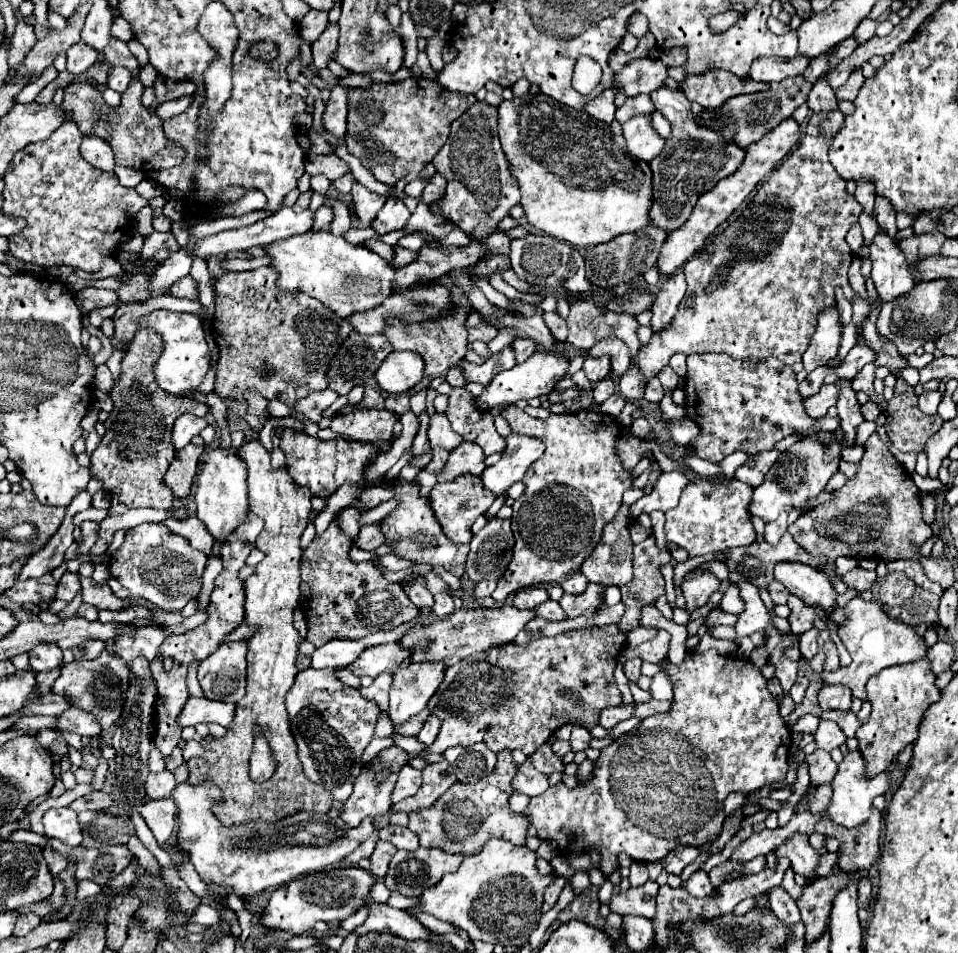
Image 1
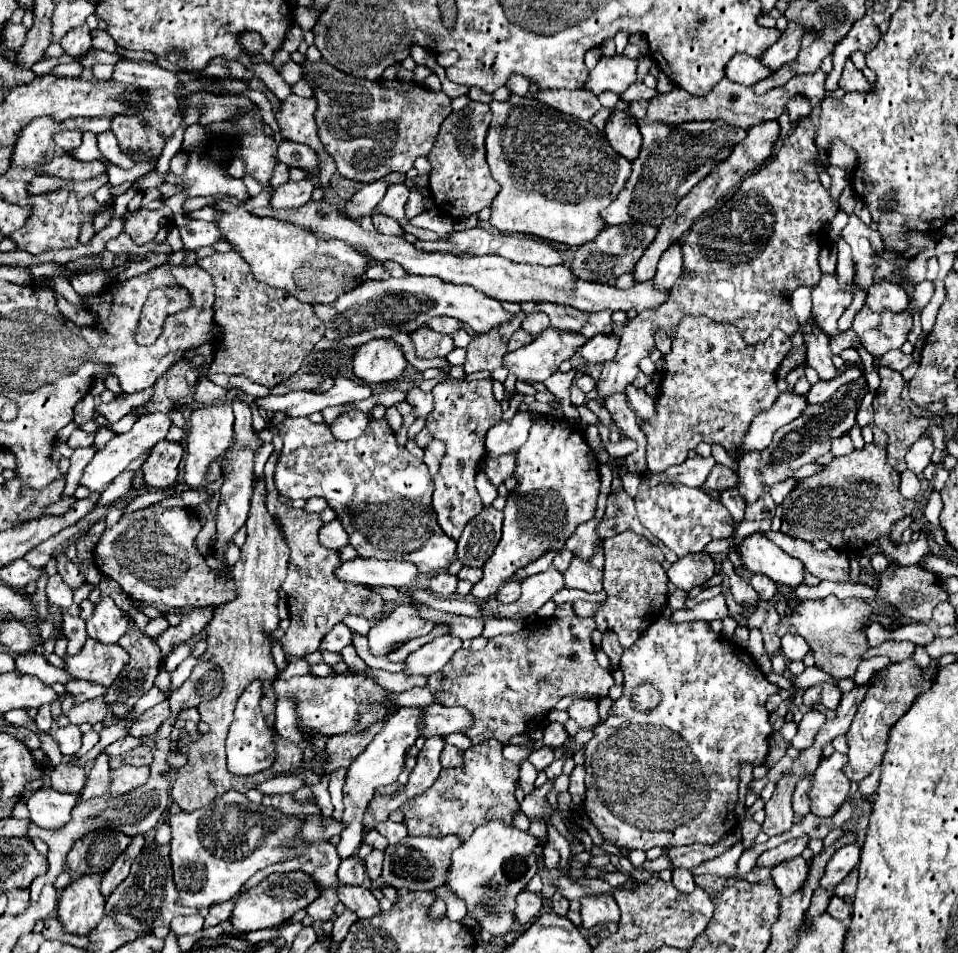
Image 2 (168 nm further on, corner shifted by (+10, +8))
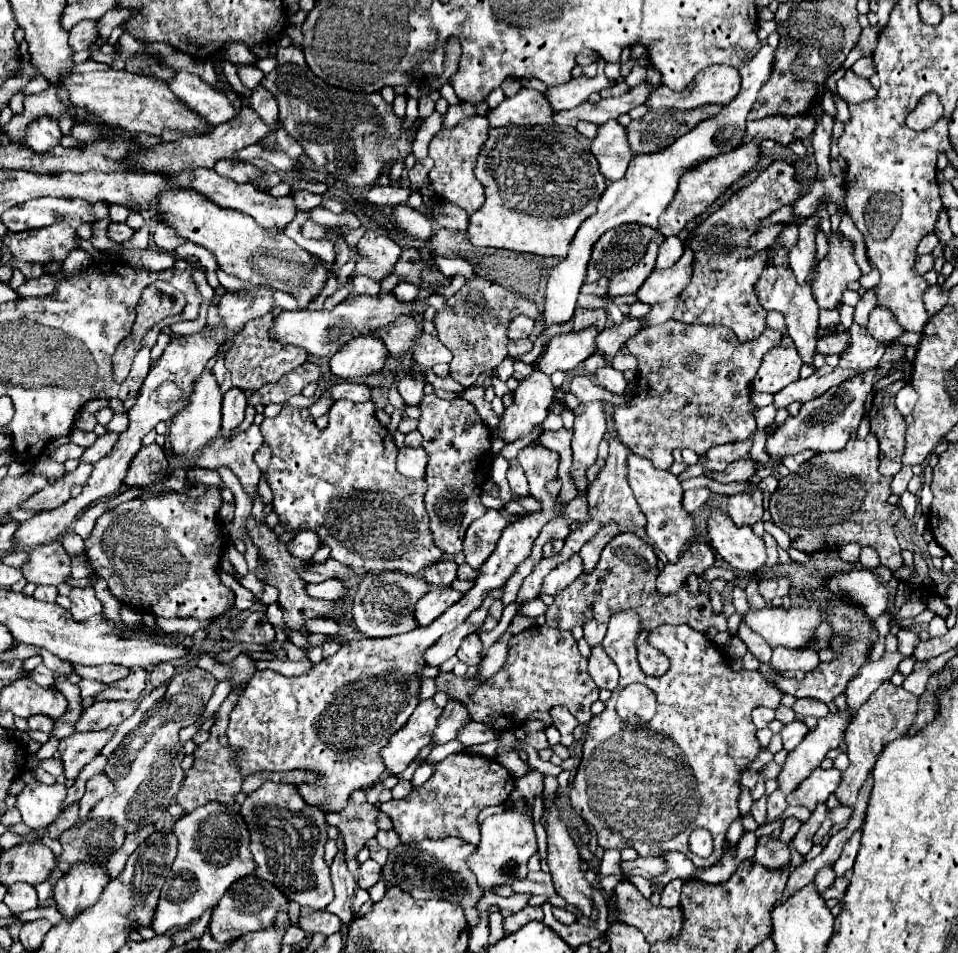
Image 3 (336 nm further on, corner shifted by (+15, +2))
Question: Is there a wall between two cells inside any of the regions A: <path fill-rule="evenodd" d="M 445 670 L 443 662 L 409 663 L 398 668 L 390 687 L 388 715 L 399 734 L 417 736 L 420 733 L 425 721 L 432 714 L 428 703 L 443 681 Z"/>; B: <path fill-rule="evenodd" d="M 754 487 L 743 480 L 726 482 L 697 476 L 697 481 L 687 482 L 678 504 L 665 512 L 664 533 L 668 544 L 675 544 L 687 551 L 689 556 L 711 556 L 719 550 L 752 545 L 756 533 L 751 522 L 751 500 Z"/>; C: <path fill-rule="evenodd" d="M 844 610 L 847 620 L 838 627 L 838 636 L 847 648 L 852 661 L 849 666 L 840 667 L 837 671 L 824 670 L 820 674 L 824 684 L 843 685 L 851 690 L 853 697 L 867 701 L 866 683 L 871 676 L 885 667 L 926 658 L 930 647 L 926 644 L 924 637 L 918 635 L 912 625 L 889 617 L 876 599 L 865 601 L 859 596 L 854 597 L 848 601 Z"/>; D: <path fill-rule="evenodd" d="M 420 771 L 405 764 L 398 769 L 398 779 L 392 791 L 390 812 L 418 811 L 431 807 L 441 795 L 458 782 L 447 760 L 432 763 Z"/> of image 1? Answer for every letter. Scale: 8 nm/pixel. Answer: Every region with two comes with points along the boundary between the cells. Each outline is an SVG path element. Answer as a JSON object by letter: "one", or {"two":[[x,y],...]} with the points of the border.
{"A":{"two":[[427,708],[424,707],[396,730]]},"B":"one","C":"one","D":{"two":[[422,771],[419,788],[413,794],[392,804]]}}

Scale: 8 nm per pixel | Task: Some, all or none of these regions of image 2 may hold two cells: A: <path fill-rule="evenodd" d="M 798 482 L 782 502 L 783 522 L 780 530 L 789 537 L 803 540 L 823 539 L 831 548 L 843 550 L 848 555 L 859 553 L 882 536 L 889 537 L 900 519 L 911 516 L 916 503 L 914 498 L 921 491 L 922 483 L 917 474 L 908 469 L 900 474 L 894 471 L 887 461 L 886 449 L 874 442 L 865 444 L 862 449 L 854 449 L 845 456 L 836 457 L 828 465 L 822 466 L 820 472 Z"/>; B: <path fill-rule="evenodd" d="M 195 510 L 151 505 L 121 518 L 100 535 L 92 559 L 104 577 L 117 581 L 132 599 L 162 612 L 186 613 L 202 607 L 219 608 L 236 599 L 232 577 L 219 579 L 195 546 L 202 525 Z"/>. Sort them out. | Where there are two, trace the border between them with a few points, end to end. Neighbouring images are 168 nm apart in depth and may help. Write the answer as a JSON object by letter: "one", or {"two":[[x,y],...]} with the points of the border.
{"A":{"two":[[900,474],[898,482],[899,491],[906,498],[913,499]]},"B":"one"}

